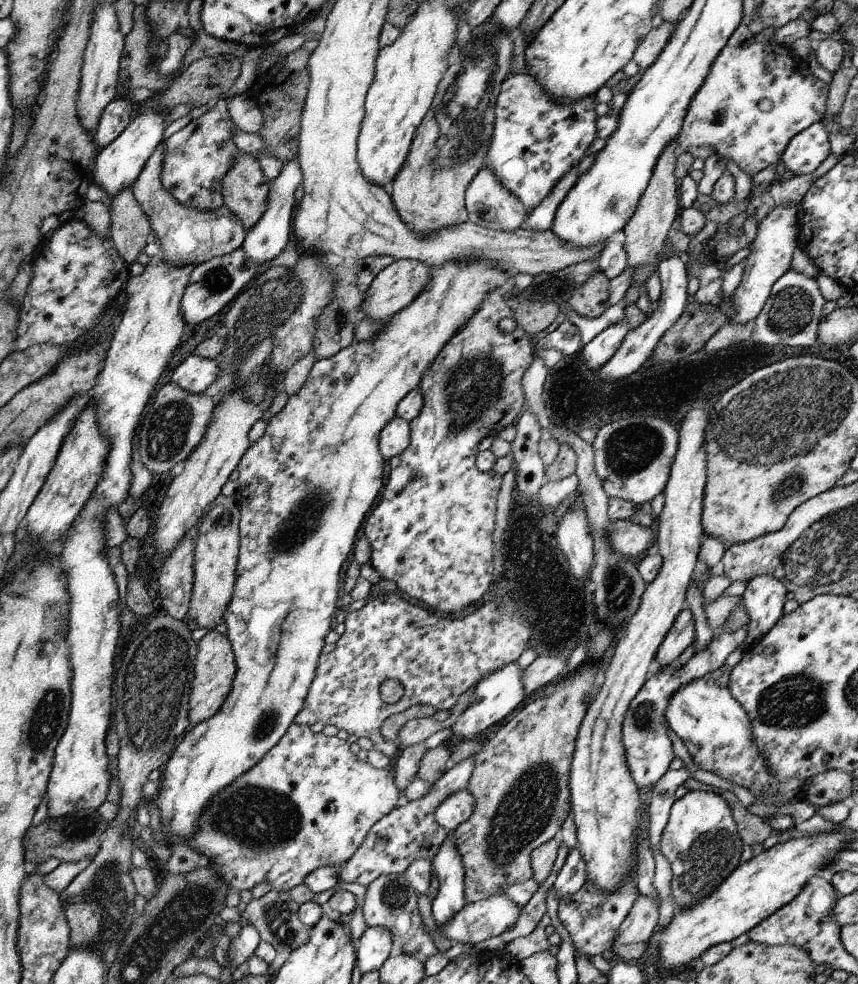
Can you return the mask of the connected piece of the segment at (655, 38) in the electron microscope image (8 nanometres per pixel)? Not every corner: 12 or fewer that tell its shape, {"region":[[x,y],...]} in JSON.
{"region":[[665,21],[637,46],[634,62],[641,69],[654,64],[676,23]]}

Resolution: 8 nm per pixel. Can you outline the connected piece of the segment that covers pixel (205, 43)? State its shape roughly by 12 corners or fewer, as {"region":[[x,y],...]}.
{"region":[[203,29],[184,54],[182,67],[229,54],[242,59],[244,44],[220,40]]}

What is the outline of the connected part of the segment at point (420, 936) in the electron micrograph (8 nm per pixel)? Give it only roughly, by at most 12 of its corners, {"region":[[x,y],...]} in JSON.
{"region":[[404,873],[367,886],[368,927],[393,932],[394,955],[439,951]]}

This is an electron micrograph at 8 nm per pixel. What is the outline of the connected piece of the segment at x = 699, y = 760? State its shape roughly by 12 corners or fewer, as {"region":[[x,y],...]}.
{"region":[[722,666],[681,686],[668,726],[701,769],[767,805],[804,800],[773,777]]}

